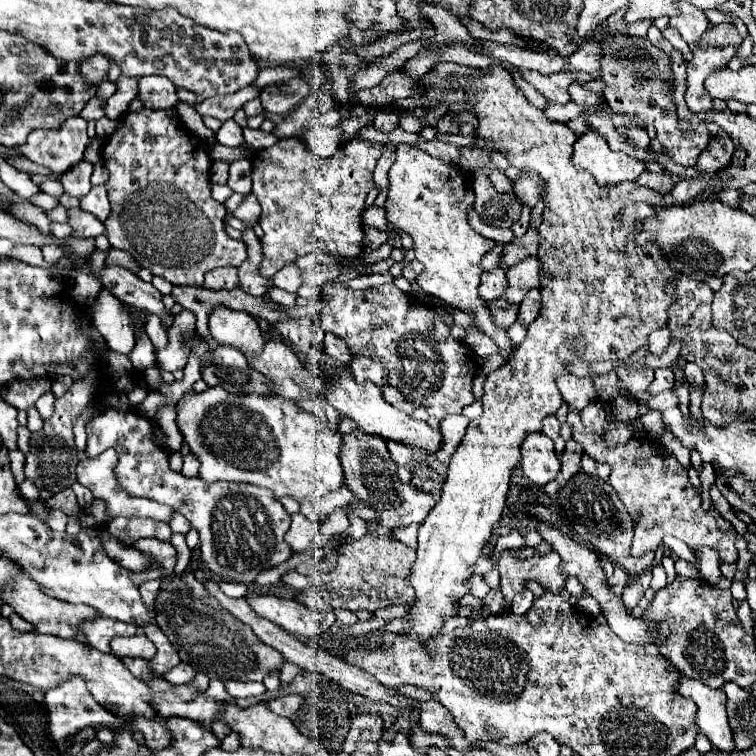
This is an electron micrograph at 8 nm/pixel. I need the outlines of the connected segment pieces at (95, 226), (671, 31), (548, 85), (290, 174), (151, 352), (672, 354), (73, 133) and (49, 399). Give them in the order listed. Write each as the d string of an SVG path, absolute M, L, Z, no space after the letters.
M69 208L67 216L73 228L71 236L75 238L97 238L99 234L105 232L105 226L97 218L89 218L89 214L81 208Z
M667 26L665 30L663 30L663 36L685 56L685 60L689 62L691 58L693 58L693 52L691 52L691 48L689 48L689 44L685 44L685 40L681 38L681 34L675 30L675 28L671 28L671 26Z
M520 69L521 76L531 84L535 86L549 102L557 102L557 104L567 104L571 98L569 98L569 84L579 80L581 82L587 82L587 80L593 80L594 76L585 72L557 72L557 74L551 74L551 76L543 76L535 70L522 70Z
M281 138L275 146L259 150L253 156L253 194L257 196L263 208L261 228L265 232L261 238L263 262L259 264L259 274L263 278L273 278L273 274L279 272L283 266L311 252L327 252L339 258L361 256L365 238L361 212L365 206L367 192L375 186L373 170L385 147L396 151L396 145L383 146L379 143L353 139L340 145L333 156L317 158L301 138Z
M139 336L135 350L129 354L129 358L137 372L143 372L145 368L153 366L155 364L155 348L153 348L151 340L147 336Z
M671 342L669 344L669 348L657 358L655 354L649 354L645 360L643 360L643 364L645 366L651 366L651 368L669 368L673 362L675 362L675 358L679 356L679 342Z
M79 116L67 119L57 130L33 130L25 144L17 146L19 154L35 164L47 166L57 174L67 172L87 148L87 122Z
M45 392L39 400L37 400L37 410L39 410L39 414L41 414L41 418L43 420L47 420L47 418L51 418L51 414L53 414L53 402L55 402L55 396L53 396L53 392Z

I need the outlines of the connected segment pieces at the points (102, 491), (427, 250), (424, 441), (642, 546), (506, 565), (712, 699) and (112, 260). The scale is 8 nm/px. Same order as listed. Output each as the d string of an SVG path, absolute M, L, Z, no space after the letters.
M105 450L101 456L97 458L85 458L83 462L79 462L77 466L77 482L83 484L85 488L89 488L93 492L95 498L101 498L107 506L105 514L107 514L107 522L117 518L117 516L141 516L141 518L153 518L153 520L163 520L163 522L171 522L173 518L173 510L169 506L163 506L159 502L153 502L149 498L135 498L129 496L125 492L125 488L121 488L121 484L117 482L117 476L113 472L113 468L117 466L117 454L113 450Z
M399 144L395 164L389 170L389 194L385 202L387 220L393 228L407 232L413 238L415 258L423 264L423 272L417 276L417 286L431 296L445 300L457 310L469 310L475 314L477 326L499 346L503 352L511 352L511 340L505 328L493 324L485 300L477 294L481 282L481 260L493 250L495 242L477 234L467 222L467 210L473 206L473 180L471 176L451 162L433 158L415 146Z
M339 368L339 374L329 380L325 396L327 396L327 402L341 412L341 416L349 416L351 420L355 420L355 424L359 424L367 434L381 436L383 440L403 442L407 446L417 446L417 448L423 448L425 452L437 452L443 444L441 430L435 430L427 422L415 420L409 414L393 408L389 402L385 402L381 390L373 382L357 384L345 368Z
M569 410L567 424L573 428L573 438L583 446L585 454L591 458L599 458L607 464L611 464L611 486L625 504L627 512L633 518L633 542L631 542L631 556L637 556L637 552L649 552L657 550L661 546L663 536L671 534L679 540L683 540L691 550L699 546L717 548L721 562L737 562L737 548L735 548L735 528L715 510L711 508L705 512L701 508L701 494L689 484L687 470L677 462L677 458L655 458L651 454L651 442L649 436L631 438L621 448L607 448L605 440L597 436L591 430L585 430L581 424L581 418L575 410Z
M505 550L499 558L499 576L501 576L501 592L505 600L503 612L509 612L511 600L517 592L525 588L527 582L541 584L547 592L561 592L565 586L565 574L559 570L561 558L557 552L535 554L531 558L517 558L515 550Z
M679 676L673 692L691 698L697 704L697 724L701 732L711 740L711 744L719 750L733 752L733 736L729 730L729 722L725 716L725 692L713 690L699 680Z
M111 248L109 254L107 254L107 264L115 264L115 266L123 266L131 272L135 272L139 268L139 264L129 256L129 252L123 252L123 250L117 250L117 248Z

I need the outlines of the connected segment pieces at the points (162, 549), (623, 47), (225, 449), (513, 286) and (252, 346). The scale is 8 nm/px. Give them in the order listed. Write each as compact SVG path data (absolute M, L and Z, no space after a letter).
M143 538L131 544L131 548L137 548L139 552L149 554L153 560L153 568L147 568L145 572L129 572L133 576L133 582L139 586L147 580L155 580L159 576L171 574L177 564L177 552L169 542L161 542L157 538Z
M605 24L601 32L595 36L603 46L601 58L601 80L605 86L605 98L613 112L617 114L632 114L632 122L637 127L649 131L653 126L657 131L657 138L667 148L669 156L683 166L693 166L701 154L701 150L709 142L707 126L701 124L695 134L679 132L679 118L675 112L675 104L671 102L673 92L673 72L669 64L669 56L655 48L647 38L633 38L633 36L611 36L605 32Z
M221 386L207 388L203 392L185 392L177 404L177 424L191 454L199 460L199 476L205 482L247 482L269 488L275 498L293 496L295 500L313 500L325 496L329 490L343 486L345 472L339 462L339 450L343 438L327 422L321 422L315 414L301 410L293 400L285 400L275 394L231 394Z
M529 256L519 264L507 268L509 288L505 290L505 296L503 296L507 304L521 304L523 296L531 288L539 288L539 270L541 270L541 262L537 256Z
M217 306L209 316L209 334L217 344L233 346L245 356L259 356L265 340L255 318L247 312L235 312L225 306Z

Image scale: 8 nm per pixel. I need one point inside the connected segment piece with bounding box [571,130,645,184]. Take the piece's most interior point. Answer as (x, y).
(591, 153)

